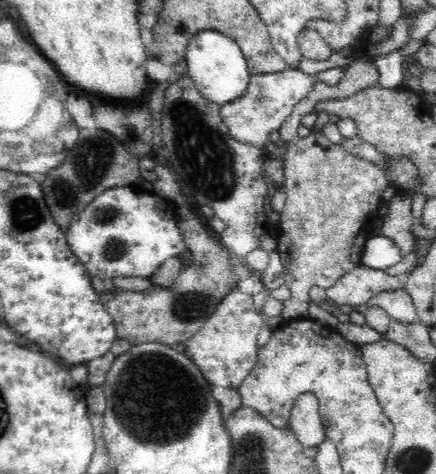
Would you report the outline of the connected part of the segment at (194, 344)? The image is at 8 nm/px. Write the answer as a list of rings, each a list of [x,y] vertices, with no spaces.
[[[229,291],[219,303],[217,311],[203,321],[203,327],[195,337],[191,337],[185,345],[185,355],[197,363],[203,377],[211,383],[211,387],[221,389],[237,389],[247,375],[257,367],[257,337],[265,327],[263,317],[257,313],[253,297],[235,291]]]

